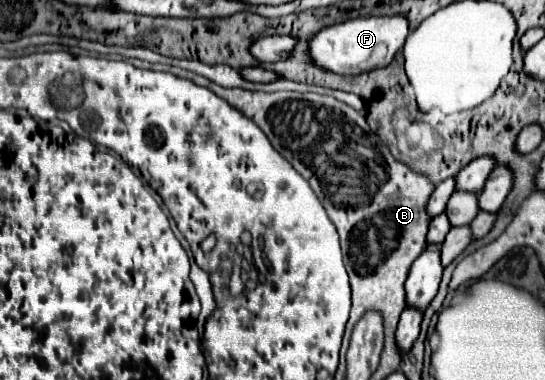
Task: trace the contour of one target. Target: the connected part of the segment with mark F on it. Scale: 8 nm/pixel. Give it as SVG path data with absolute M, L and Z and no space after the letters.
M362 17L350 19L344 23L336 23L330 27L322 27L308 41L308 59L310 65L332 71L336 75L356 75L372 69L388 67L394 59L396 51L402 49L408 37L408 21L406 17Z

